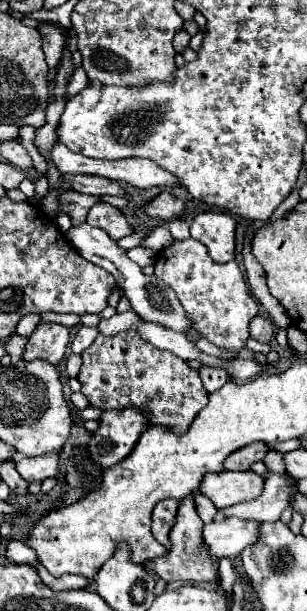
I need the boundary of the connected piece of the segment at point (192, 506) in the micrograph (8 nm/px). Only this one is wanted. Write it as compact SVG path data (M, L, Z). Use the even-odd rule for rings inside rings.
M188 495L180 501L178 507L178 515L176 515L176 523L170 531L170 539L172 539L172 551L168 555L156 557L150 561L152 569L166 581L172 579L196 579L196 581L212 581L212 579L220 579L218 577L218 569L216 563L212 563L212 559L208 559L208 555L204 555L204 551L200 551L200 531L202 531L204 523L196 513L196 503L194 503L194 495Z

